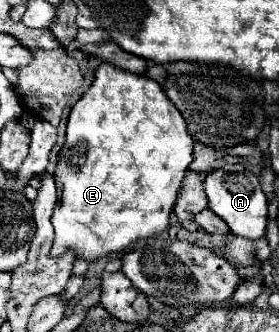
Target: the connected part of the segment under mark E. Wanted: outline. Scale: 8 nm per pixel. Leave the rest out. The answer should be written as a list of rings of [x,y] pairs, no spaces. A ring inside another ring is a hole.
[[[101,63],[95,69],[95,79],[93,79],[91,87],[85,91],[85,95],[71,109],[69,123],[67,123],[67,141],[65,141],[61,153],[59,153],[55,183],[63,185],[63,189],[61,189],[61,201],[57,203],[57,207],[53,211],[53,217],[51,217],[53,227],[55,227],[55,243],[53,243],[51,255],[63,255],[67,249],[73,249],[77,253],[77,259],[87,259],[89,263],[93,263],[101,257],[123,251],[133,241],[147,239],[147,237],[153,237],[153,235],[165,231],[169,227],[169,215],[171,215],[173,205],[177,201],[183,175],[185,175],[191,161],[193,161],[193,139],[187,133],[185,121],[181,119],[181,113],[177,111],[177,107],[173,107],[173,103],[169,103],[169,97],[165,95],[163,87],[157,81],[153,81],[145,75],[135,75],[131,71],[125,71],[125,69],[119,69],[119,67],[107,67],[107,63]]]

